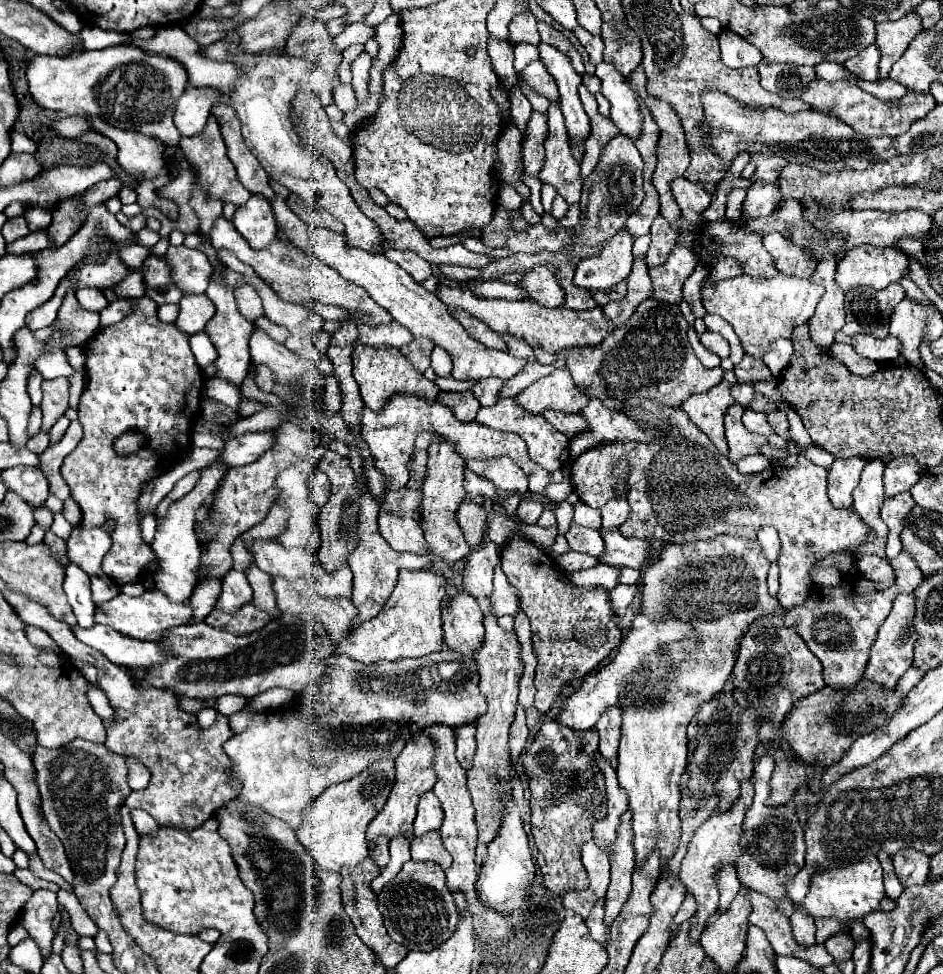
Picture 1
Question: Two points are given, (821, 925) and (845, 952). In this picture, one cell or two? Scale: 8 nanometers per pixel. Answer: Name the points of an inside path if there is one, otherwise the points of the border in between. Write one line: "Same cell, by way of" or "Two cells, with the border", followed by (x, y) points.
Two cells, with the border (824, 942), (826, 942), (826, 940), (828, 940), (830, 936), (833, 936), (838, 932), (844, 931), (850, 933)

